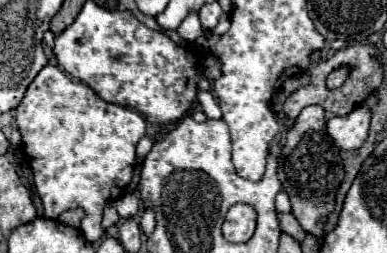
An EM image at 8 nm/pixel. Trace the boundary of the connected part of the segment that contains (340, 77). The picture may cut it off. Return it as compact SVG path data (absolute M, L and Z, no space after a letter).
M340 66L340 68L336 68L336 70L328 76L326 86L328 86L328 88L338 88L338 86L342 86L342 84L346 82L348 76L350 76L350 68L348 68L348 66Z

